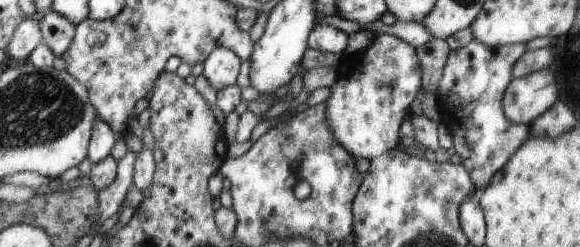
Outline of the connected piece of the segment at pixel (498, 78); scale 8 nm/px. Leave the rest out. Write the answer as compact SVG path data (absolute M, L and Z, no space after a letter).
M477 39L471 40L468 45L465 45L463 48L459 48L451 51L451 55L447 59L447 63L445 64L444 75L441 77L440 87L437 89L437 105L439 105L439 109L441 112L441 122L444 123L449 131L449 133L453 137L453 147L455 147L456 153L461 157L463 167L469 170L469 177L471 177L471 181L475 183L475 189L480 192L485 187L489 187L491 183L491 178L499 169L505 165L513 157L513 153L523 145L524 141L527 141L527 138L530 136L529 126L523 126L522 124L513 123L510 119L505 117L503 108L502 108L502 99L506 90L506 87L509 85L509 82L514 78L511 73L513 69L514 63L527 51L526 43L516 43L516 44L507 44L498 47L487 47L485 43L481 43L481 41L477 41Z

